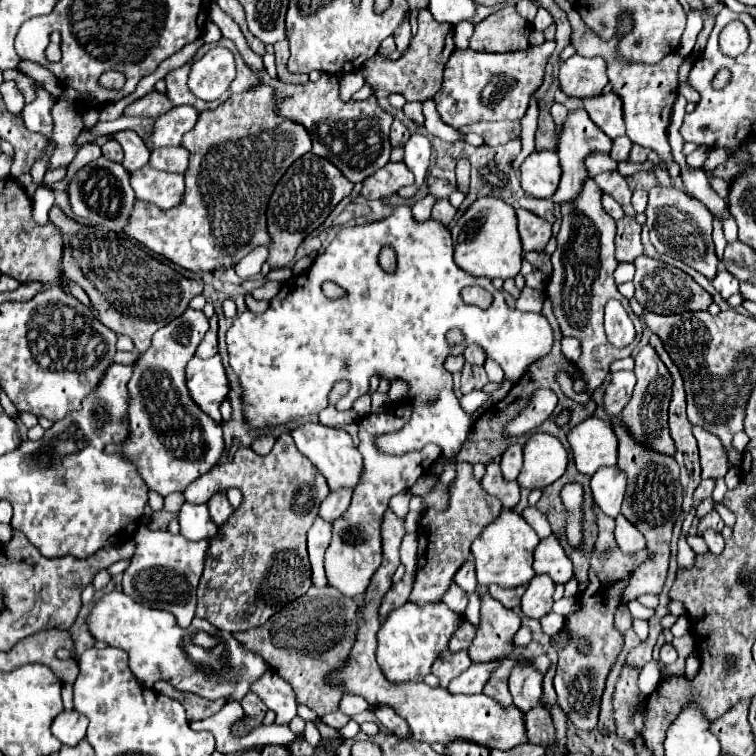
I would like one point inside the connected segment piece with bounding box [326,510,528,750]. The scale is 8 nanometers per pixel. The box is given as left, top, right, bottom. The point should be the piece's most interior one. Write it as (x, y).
(435, 715)

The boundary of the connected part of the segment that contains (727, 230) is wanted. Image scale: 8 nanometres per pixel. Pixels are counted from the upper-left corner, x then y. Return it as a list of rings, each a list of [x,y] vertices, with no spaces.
[[[732,215],[723,222],[723,232],[728,243],[738,239],[738,228],[736,221]]]

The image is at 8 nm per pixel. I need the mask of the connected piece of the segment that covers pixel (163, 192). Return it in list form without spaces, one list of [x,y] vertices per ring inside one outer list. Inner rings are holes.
[[[152,166],[132,172],[130,184],[138,200],[152,202],[164,210],[178,206],[185,190],[184,174],[162,172]]]

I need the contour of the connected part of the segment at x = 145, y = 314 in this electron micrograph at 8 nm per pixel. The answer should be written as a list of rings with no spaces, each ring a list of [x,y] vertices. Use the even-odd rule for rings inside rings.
[[[52,206],[50,220],[64,236],[64,272],[82,286],[100,312],[100,322],[116,334],[132,338],[138,352],[146,352],[152,334],[178,318],[188,302],[202,292],[200,280],[188,280],[166,262],[146,254],[130,238],[114,236],[114,232],[96,230],[68,218],[58,206]]]

